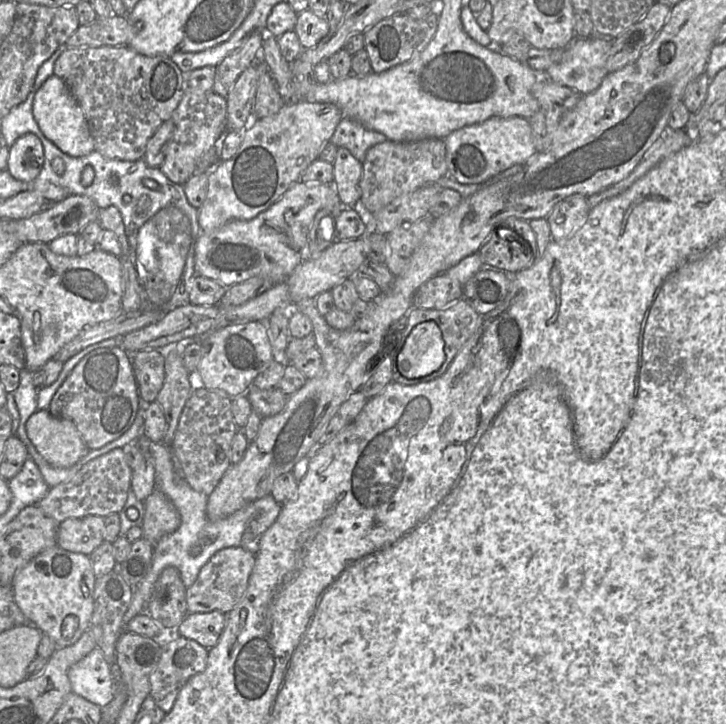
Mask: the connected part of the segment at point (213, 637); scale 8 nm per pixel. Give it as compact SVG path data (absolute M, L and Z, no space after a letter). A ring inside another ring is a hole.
M217 610L206 613L188 613L185 619L177 627L177 630L173 632L177 632L178 635L182 637L195 640L200 645L209 650L218 643L218 640L224 630L225 624L226 615Z

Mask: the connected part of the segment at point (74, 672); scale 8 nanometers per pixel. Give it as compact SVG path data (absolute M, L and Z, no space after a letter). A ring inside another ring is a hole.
M98 646L70 667L68 677L73 693L100 707L106 706L114 698L115 681L112 674L112 666L107 663L103 651Z

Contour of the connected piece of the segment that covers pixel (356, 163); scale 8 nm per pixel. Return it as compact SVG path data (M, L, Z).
M338 147L334 165L333 185L344 207L354 206L361 198L362 163L345 147Z

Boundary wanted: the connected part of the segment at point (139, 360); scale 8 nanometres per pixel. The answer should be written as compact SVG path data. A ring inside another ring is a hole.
M146 350L130 355L142 404L150 404L156 400L164 383L164 351Z

